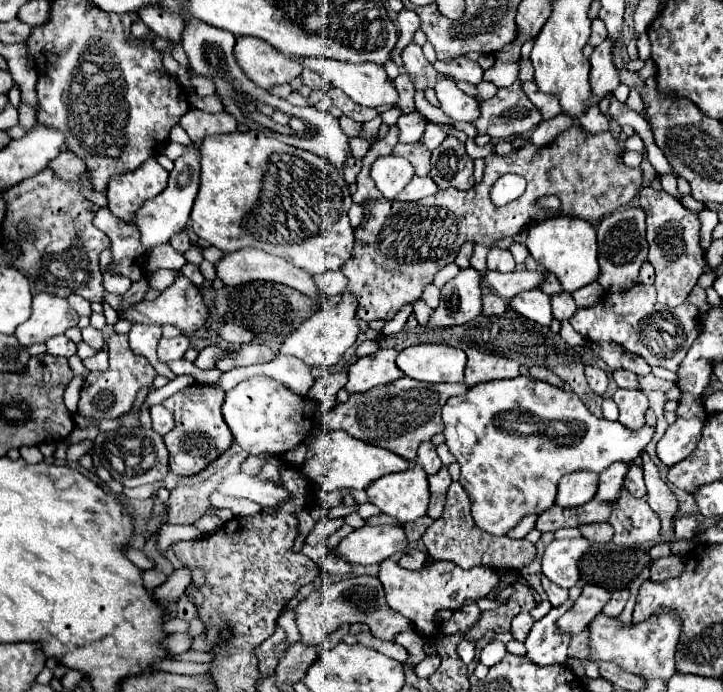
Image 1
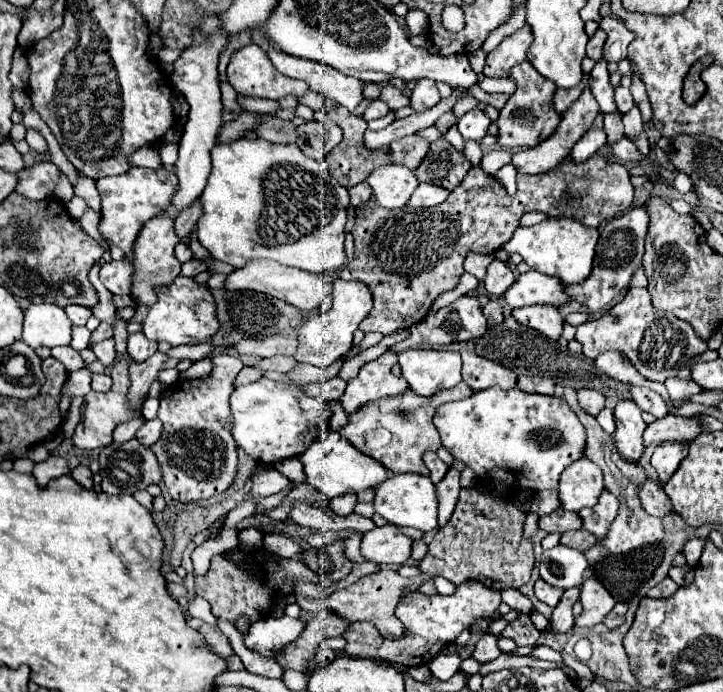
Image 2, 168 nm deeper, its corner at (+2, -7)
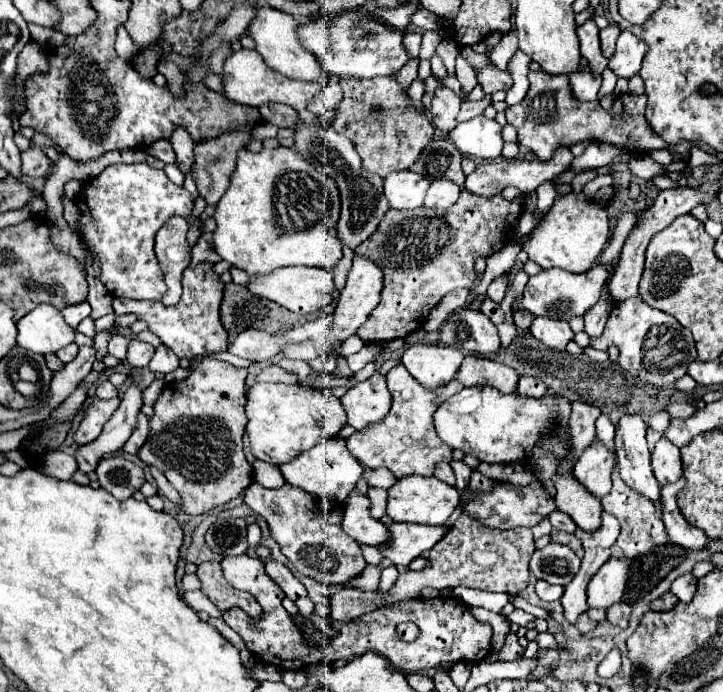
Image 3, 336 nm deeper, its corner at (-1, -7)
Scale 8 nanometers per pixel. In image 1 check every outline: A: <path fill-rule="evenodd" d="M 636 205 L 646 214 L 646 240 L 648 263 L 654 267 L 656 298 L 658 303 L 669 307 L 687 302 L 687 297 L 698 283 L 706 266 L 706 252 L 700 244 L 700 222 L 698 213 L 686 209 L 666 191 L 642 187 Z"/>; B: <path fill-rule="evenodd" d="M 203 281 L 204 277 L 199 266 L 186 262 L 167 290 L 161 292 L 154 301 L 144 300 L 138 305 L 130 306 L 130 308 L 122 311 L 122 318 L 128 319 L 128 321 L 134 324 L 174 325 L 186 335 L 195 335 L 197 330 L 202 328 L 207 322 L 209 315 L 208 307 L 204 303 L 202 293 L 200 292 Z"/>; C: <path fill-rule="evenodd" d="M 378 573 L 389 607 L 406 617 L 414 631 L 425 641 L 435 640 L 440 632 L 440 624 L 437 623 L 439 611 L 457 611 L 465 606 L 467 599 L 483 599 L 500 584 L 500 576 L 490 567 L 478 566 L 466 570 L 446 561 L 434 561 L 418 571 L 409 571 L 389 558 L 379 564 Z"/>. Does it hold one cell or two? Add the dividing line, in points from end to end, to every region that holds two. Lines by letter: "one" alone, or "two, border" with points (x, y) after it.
A: one
B: two, border (180, 272), (196, 286), (200, 287)
C: one

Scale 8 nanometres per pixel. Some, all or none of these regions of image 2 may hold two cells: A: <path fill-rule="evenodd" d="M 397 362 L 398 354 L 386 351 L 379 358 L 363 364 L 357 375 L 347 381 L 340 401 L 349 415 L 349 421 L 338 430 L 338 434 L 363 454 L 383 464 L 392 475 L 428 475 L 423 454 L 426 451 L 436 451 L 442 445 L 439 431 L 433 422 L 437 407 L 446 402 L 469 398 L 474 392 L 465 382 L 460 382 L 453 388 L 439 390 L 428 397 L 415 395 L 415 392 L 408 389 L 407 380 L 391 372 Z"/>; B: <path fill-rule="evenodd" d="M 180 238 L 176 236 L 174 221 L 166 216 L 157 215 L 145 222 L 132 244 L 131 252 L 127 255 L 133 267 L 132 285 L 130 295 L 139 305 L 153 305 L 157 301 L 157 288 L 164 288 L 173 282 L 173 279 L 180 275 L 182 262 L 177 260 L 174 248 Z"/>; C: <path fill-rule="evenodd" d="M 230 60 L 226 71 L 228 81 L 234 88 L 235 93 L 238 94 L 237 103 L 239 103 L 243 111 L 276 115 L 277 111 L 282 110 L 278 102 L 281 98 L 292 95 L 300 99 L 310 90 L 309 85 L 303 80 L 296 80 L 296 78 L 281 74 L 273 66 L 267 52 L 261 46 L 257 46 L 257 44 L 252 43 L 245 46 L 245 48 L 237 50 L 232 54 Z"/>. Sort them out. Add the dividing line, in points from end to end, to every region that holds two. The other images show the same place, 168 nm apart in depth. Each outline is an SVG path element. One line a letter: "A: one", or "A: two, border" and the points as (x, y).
A: two, border (407, 389), (395, 395), (368, 401), (348, 414)
B: one
C: two, border (238, 95), (258, 96), (277, 101)

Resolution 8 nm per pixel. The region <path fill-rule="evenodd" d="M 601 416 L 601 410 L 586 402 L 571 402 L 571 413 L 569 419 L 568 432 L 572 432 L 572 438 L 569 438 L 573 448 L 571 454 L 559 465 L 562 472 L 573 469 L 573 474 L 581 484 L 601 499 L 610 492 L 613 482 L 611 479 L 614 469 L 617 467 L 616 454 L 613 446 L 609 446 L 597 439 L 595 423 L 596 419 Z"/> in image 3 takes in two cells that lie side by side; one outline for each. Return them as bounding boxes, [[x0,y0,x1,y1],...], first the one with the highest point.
[[559,401,601,472],[573,439,616,499]]

